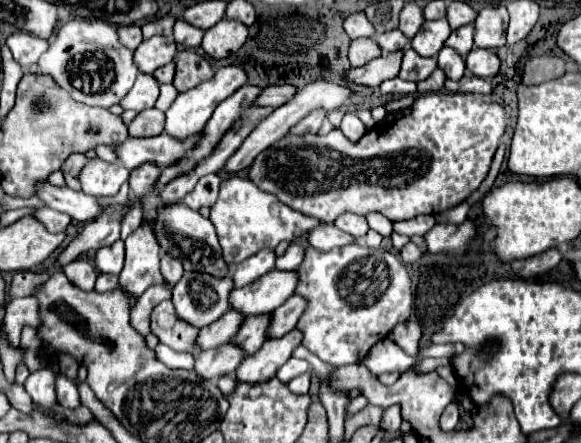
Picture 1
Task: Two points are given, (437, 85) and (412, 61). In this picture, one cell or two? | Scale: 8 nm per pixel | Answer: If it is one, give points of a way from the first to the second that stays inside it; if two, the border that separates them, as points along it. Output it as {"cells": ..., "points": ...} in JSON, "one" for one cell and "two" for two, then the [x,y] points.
{"cells":"two","points":[[416,84],[419,81],[423,81],[423,79],[427,79],[438,68]]}

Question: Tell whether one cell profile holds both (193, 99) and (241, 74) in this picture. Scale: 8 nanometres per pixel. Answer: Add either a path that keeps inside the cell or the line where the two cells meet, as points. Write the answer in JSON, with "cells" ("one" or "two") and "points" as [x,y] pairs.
{"cells":"one","points":[[229,72]]}

